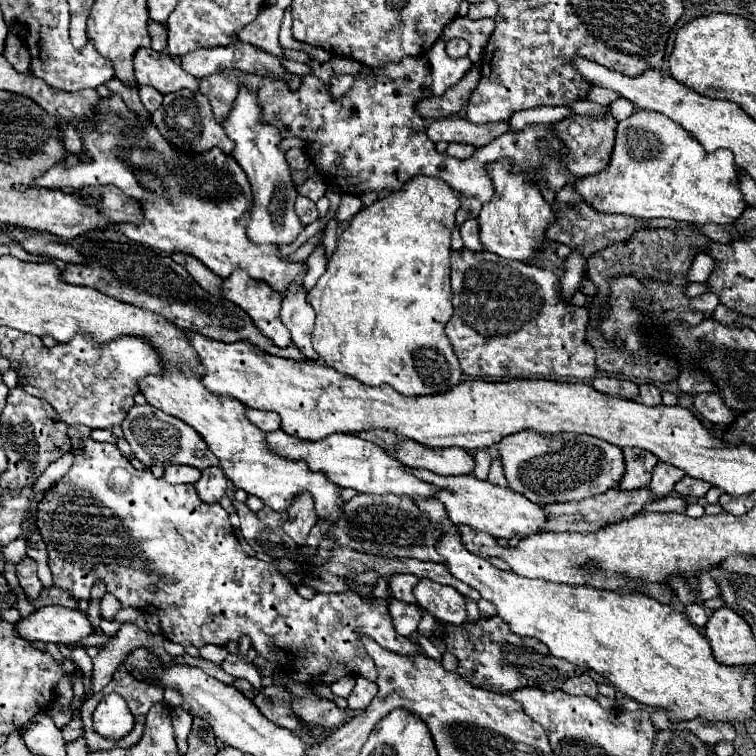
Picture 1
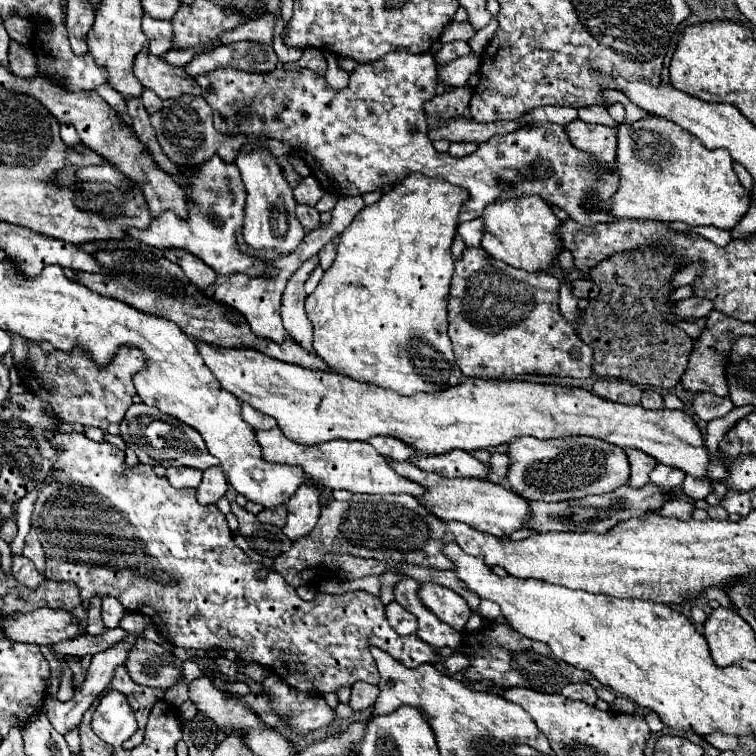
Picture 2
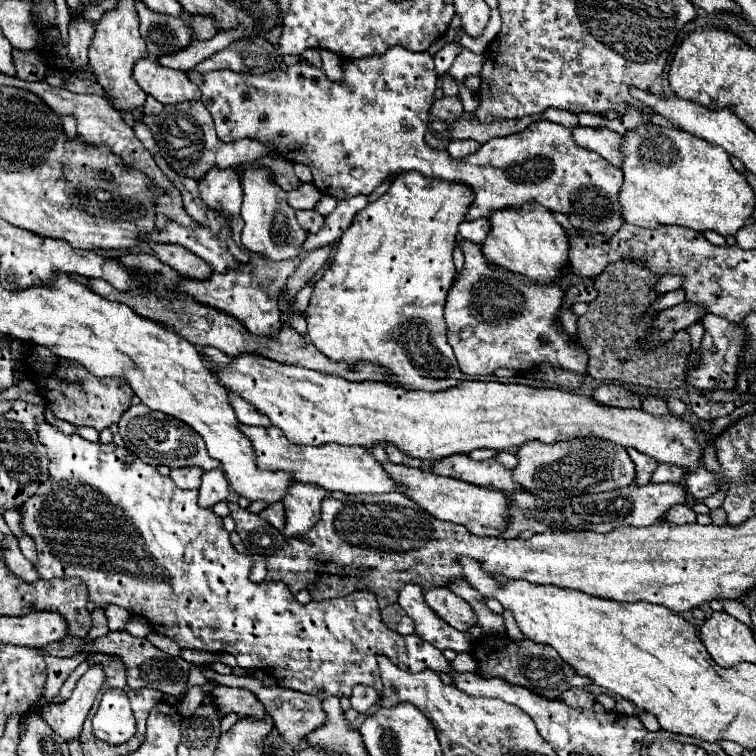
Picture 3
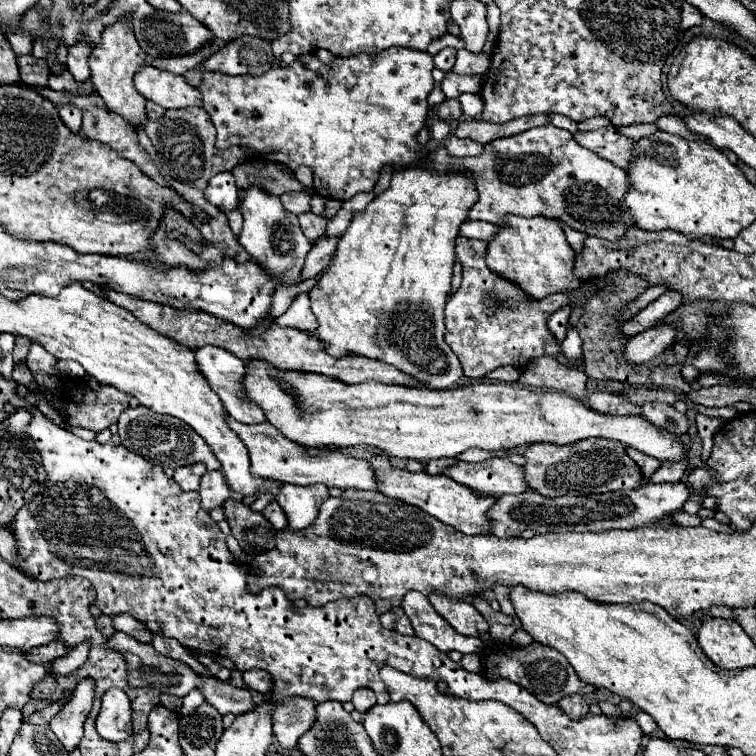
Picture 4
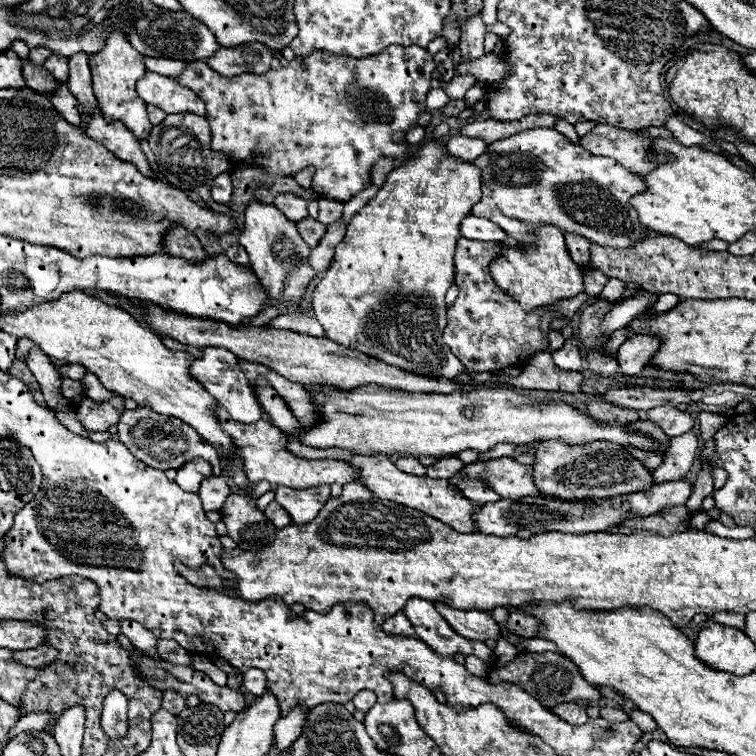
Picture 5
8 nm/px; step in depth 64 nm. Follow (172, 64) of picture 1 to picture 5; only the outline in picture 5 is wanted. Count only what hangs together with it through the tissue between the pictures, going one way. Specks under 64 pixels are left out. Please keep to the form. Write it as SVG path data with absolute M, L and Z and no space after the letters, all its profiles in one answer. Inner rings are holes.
M146 72L136 82L136 92L146 104L154 104L162 108L166 114L194 112L204 116L204 102L190 88L176 84L174 78L160 76L156 72Z

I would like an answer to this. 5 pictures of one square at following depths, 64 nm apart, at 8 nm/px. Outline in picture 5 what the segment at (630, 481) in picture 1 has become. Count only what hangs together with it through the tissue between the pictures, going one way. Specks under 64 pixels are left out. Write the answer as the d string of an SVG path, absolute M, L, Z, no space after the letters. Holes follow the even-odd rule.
M628 446L628 452L630 452L636 460L640 460L640 462L648 468L648 472L654 472L654 470L662 464L662 460L664 460L664 456L662 456L660 452L644 452L644 450L638 450L638 448L634 448L634 446Z

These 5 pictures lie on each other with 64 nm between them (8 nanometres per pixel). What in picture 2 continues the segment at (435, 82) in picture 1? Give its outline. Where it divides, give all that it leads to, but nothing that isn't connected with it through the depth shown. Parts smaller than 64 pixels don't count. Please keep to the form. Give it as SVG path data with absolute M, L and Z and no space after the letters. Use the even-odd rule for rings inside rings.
M468 54L456 58L448 64L438 64L438 94L442 94L448 86L464 86L472 74L478 74L480 58L476 54Z

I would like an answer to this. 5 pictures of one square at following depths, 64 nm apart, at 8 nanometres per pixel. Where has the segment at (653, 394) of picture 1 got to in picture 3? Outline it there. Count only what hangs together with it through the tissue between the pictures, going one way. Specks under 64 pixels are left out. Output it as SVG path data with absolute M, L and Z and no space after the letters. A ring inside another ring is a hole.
M646 396L646 398L642 400L642 410L650 412L650 414L654 414L654 416L664 416L664 414L670 412L670 410L666 408L666 402L664 402L662 398L658 398L658 396Z

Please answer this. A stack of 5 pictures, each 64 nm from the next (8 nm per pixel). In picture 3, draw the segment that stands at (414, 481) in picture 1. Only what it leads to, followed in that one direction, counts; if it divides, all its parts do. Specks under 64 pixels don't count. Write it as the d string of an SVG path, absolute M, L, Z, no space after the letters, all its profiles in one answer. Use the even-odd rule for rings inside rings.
M244 426L240 430L252 440L256 450L256 464L262 470L286 470L298 482L318 484L320 488L334 492L340 490L344 494L384 494L384 492L400 492L400 484L396 484L388 472L384 472L382 464L370 454L368 448L348 448L342 444L324 444L324 446L296 446L288 442L288 438L276 428L258 428Z

